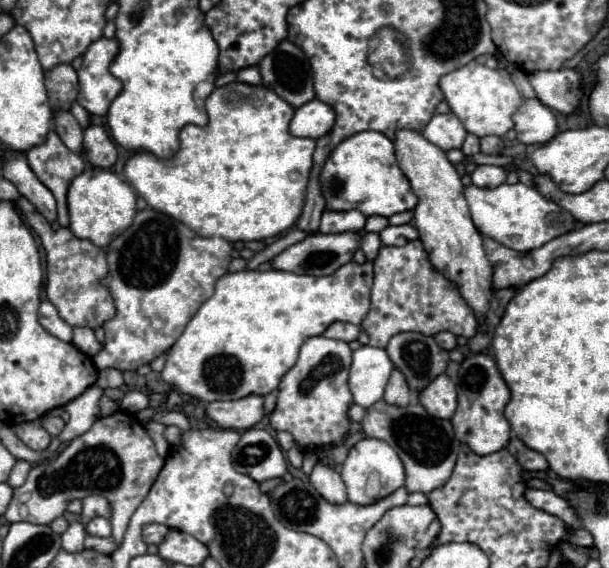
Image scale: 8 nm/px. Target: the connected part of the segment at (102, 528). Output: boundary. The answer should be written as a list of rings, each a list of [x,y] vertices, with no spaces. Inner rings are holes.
[[[101,516],[93,518],[93,520],[85,526],[85,530],[87,530],[87,534],[91,534],[91,536],[101,536],[101,538],[109,538],[109,536],[111,536],[111,524],[109,524],[107,518],[101,518]]]

